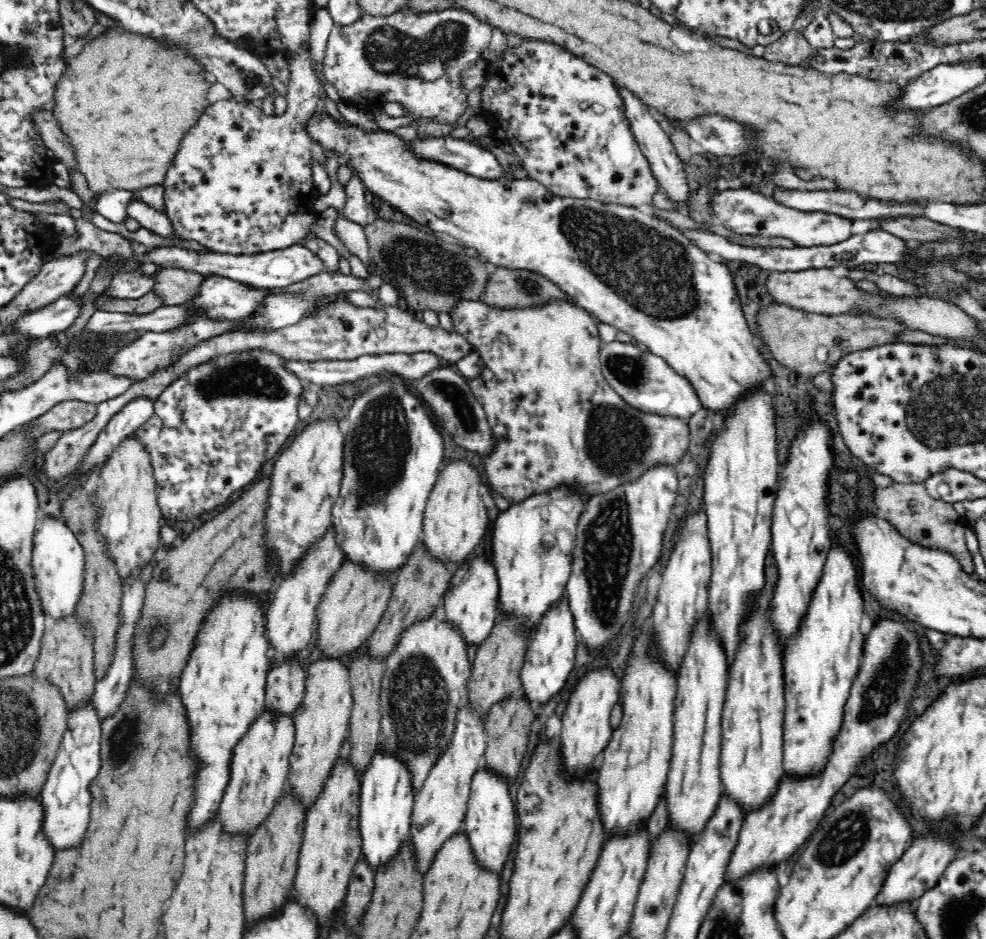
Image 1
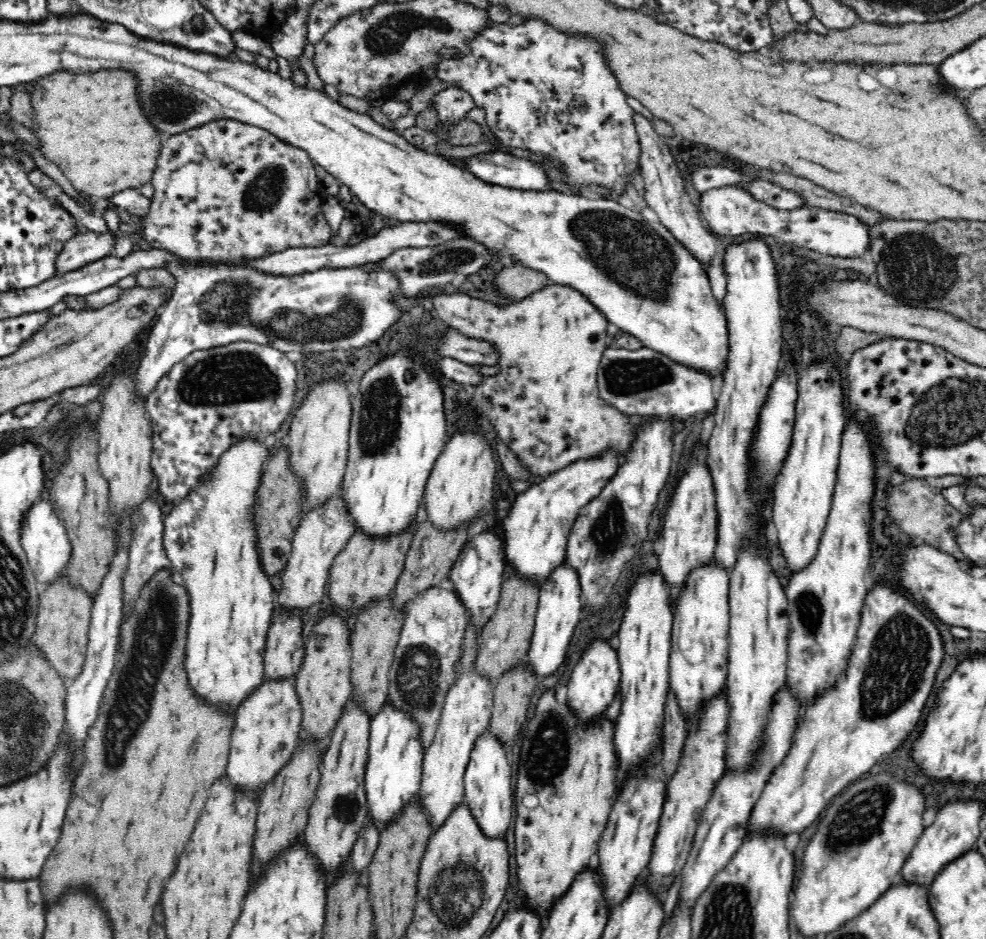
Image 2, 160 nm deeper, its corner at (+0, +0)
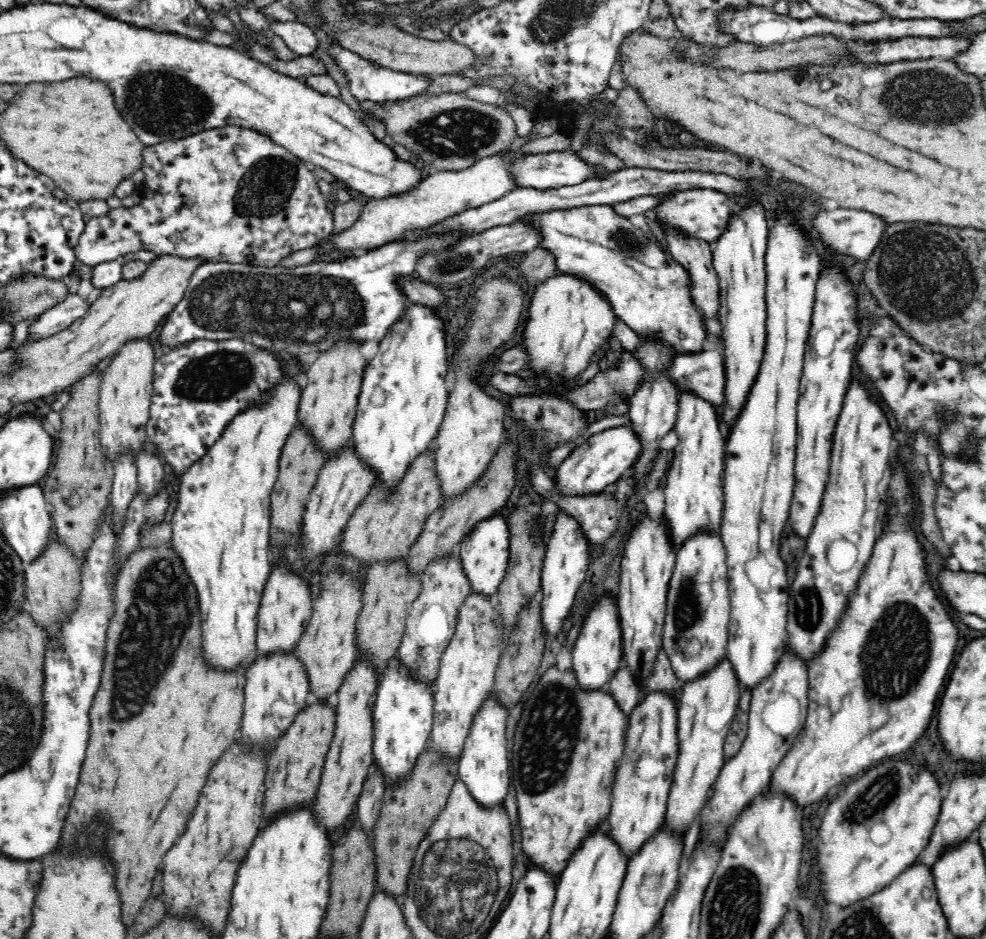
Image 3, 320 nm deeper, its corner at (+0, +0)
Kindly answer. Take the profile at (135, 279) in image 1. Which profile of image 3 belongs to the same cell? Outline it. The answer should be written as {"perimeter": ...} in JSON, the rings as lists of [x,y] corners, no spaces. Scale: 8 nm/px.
{"perimeter":[[[69,295],[64,302],[36,317],[36,320],[29,326],[26,341],[50,338],[50,336],[66,330],[72,325],[72,322],[88,312],[89,308],[87,300],[83,296]]]}

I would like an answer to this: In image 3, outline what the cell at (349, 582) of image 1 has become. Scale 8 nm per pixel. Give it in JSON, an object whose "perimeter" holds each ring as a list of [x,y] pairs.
{"perimeter":[[[431,446],[410,462],[408,470],[396,486],[389,488],[385,482],[377,479],[370,486],[344,529],[341,544],[344,556],[356,558],[362,568],[374,560],[386,562],[396,556],[407,556],[410,547],[422,532],[426,518],[438,510],[442,502],[441,484],[435,472],[435,449]]]}

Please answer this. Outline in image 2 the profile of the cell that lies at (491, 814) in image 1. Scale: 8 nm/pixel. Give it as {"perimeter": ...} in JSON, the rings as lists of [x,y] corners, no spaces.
{"perimeter":[[[489,729],[482,732],[474,742],[470,758],[463,777],[465,802],[472,816],[479,822],[486,837],[505,837],[508,824],[512,818],[514,802],[512,802],[512,768],[506,757],[506,746]]]}

